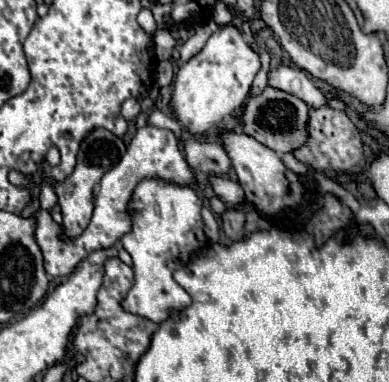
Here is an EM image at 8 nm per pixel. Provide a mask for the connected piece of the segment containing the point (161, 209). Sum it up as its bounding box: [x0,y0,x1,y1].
[122,180,208,324]

